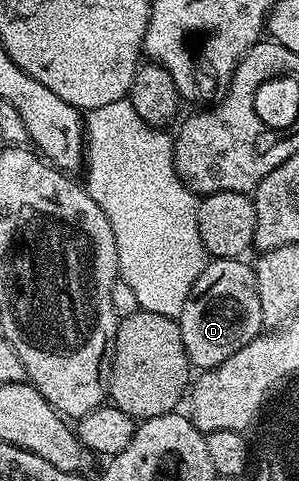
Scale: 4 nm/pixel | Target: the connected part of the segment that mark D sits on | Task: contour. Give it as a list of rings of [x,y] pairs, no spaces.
[[[242,257],[211,258],[197,276],[185,308],[177,319],[181,328],[181,340],[185,344],[187,358],[192,367],[200,371],[220,366],[233,352],[245,348],[254,338],[264,333],[265,323],[261,312],[261,296],[257,296],[257,280],[250,261]]]

